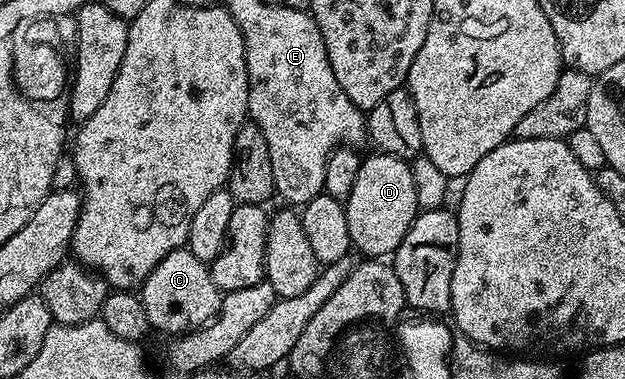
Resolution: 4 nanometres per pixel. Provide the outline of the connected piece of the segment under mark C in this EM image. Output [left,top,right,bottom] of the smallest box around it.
[141,249,223,337]

